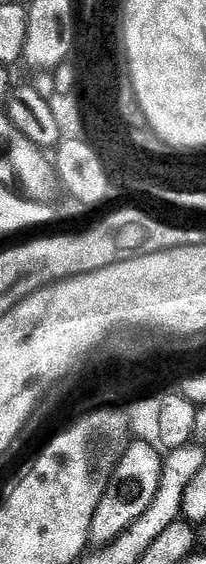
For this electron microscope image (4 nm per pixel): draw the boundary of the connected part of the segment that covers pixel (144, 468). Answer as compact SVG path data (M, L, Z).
M137 439L134 442L134 445L126 447L125 454L118 459L117 466L113 469L113 478L110 479L105 494L102 497L100 494L96 498L93 518L89 523L90 542L108 543L113 541L133 521L144 514L157 495L163 464L162 454L155 452L146 441Z

